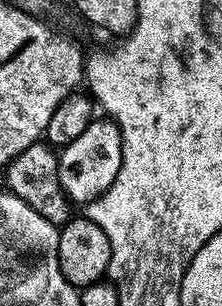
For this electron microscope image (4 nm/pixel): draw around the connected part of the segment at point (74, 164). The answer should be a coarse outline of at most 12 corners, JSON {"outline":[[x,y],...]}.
{"outline":[[95,118],[58,158],[60,186],[85,206],[116,178],[122,132]]}

